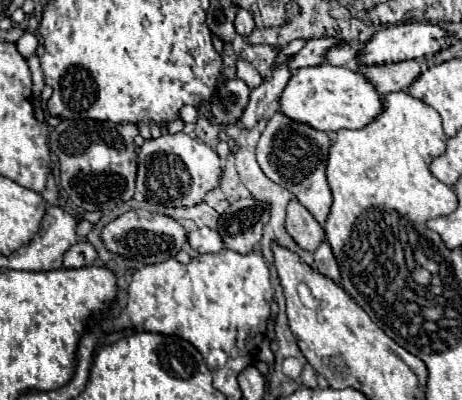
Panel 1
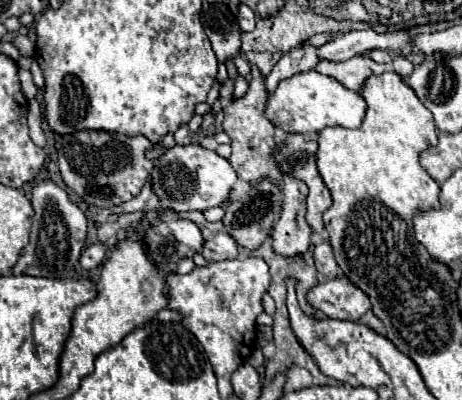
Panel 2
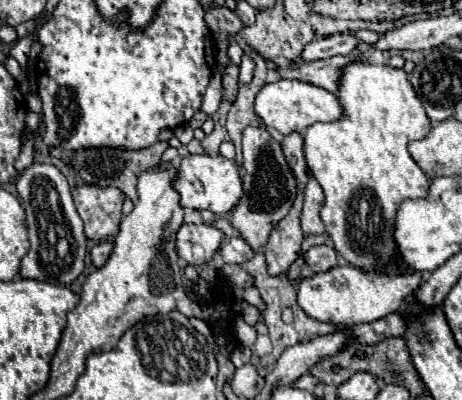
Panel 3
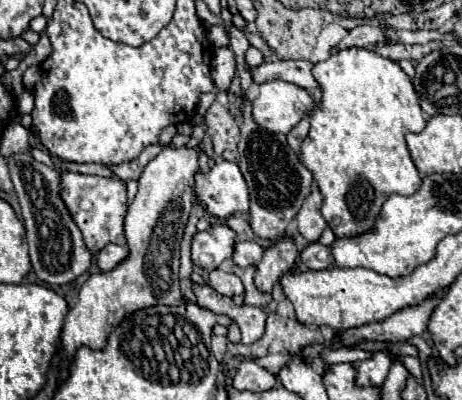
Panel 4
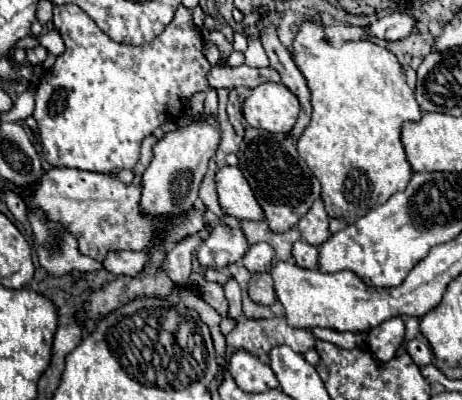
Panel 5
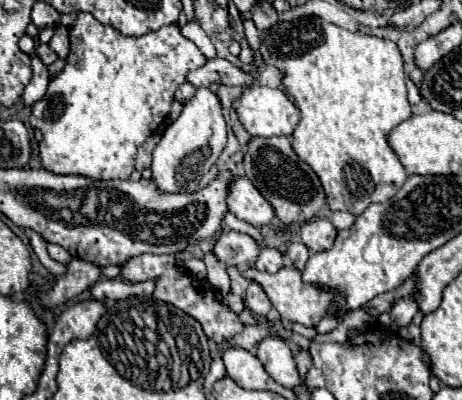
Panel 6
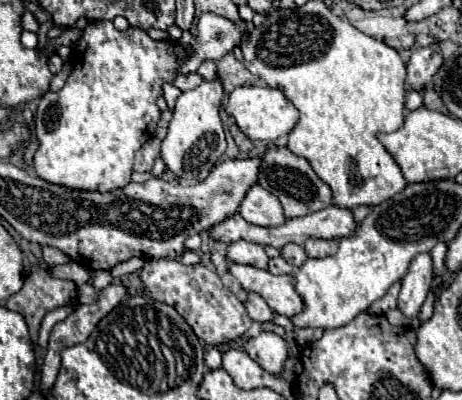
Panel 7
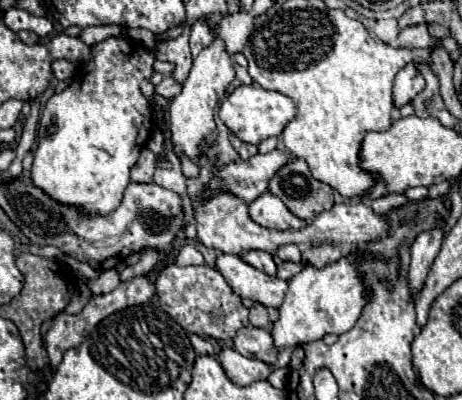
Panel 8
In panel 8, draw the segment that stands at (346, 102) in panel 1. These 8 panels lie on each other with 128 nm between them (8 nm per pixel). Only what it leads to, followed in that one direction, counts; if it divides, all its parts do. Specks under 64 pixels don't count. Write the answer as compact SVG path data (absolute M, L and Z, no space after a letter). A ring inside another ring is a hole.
M238 86L228 98L222 100L218 114L236 138L248 144L260 144L270 136L280 136L288 120L296 116L296 106L292 104L292 100L288 100L288 96L280 92L264 90L260 86Z

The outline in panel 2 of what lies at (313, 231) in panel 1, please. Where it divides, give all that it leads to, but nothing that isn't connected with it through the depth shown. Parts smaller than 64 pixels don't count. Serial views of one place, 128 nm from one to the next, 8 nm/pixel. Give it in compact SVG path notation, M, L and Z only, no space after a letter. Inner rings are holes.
M284 174L284 208L278 222L272 228L272 250L278 256L292 258L300 256L310 246L310 234L304 214L306 214L306 196L308 186L294 178L292 174Z

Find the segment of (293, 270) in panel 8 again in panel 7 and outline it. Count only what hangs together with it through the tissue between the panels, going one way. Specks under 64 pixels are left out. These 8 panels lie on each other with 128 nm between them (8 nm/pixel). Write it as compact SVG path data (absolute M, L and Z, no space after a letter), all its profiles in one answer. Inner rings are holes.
M272 258L268 272L272 272L272 274L292 274L292 266L284 258Z

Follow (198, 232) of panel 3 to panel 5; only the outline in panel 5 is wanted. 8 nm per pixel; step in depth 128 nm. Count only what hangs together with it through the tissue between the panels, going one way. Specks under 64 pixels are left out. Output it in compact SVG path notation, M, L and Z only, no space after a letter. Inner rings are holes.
M218 224L210 230L210 236L198 248L198 260L202 266L226 268L228 264L240 262L248 252L250 244L240 228L230 228L226 224Z

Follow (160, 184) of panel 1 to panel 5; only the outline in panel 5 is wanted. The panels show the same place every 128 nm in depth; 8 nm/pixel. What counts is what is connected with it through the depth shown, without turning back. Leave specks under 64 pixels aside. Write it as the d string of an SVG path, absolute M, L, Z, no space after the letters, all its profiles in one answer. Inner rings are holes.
M224 166L216 172L216 188L224 214L238 220L264 220L264 210L236 166Z

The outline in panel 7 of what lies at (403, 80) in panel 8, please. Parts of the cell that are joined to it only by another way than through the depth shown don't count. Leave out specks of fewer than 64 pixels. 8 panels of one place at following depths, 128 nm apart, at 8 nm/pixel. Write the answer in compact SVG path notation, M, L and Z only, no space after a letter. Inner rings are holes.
M438 42L414 50L406 64L406 86L414 92L422 92L432 82L432 76L440 66L442 52Z

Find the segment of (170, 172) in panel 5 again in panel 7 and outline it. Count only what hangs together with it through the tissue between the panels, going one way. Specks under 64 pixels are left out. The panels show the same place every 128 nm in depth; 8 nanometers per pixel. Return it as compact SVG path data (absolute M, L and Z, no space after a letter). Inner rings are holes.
M216 76L214 80L202 80L202 84L188 92L182 92L176 100L168 134L162 140L162 158L166 162L166 170L172 170L182 182L194 180L204 166L208 166L210 162L218 162L218 158L226 150L226 138L218 114L222 96L224 86L222 80Z

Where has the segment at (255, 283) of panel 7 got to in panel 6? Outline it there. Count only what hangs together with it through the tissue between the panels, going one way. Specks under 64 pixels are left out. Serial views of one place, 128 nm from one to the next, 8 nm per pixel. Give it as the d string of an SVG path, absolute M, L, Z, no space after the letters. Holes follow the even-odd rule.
M252 266L252 268L242 270L242 276L250 278L252 282L258 282L264 288L272 306L280 312L280 318L284 322L298 322L304 326L316 326L328 314L328 308L332 308L332 296L324 296L324 292L316 292L316 288L308 288L308 284L304 284L300 278L300 270L296 270L292 266L284 266L276 274L260 272L258 268Z

